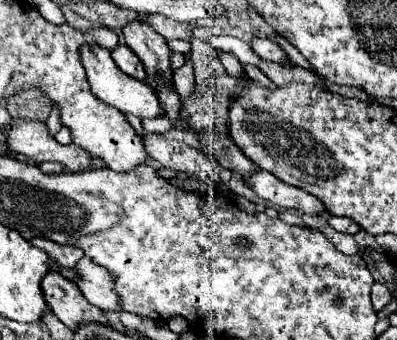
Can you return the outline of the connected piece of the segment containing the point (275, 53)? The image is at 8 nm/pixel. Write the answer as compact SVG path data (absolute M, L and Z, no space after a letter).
M254 39L252 49L256 55L260 55L266 61L276 61L276 63L288 63L290 61L288 53L276 41L270 41L270 39Z

